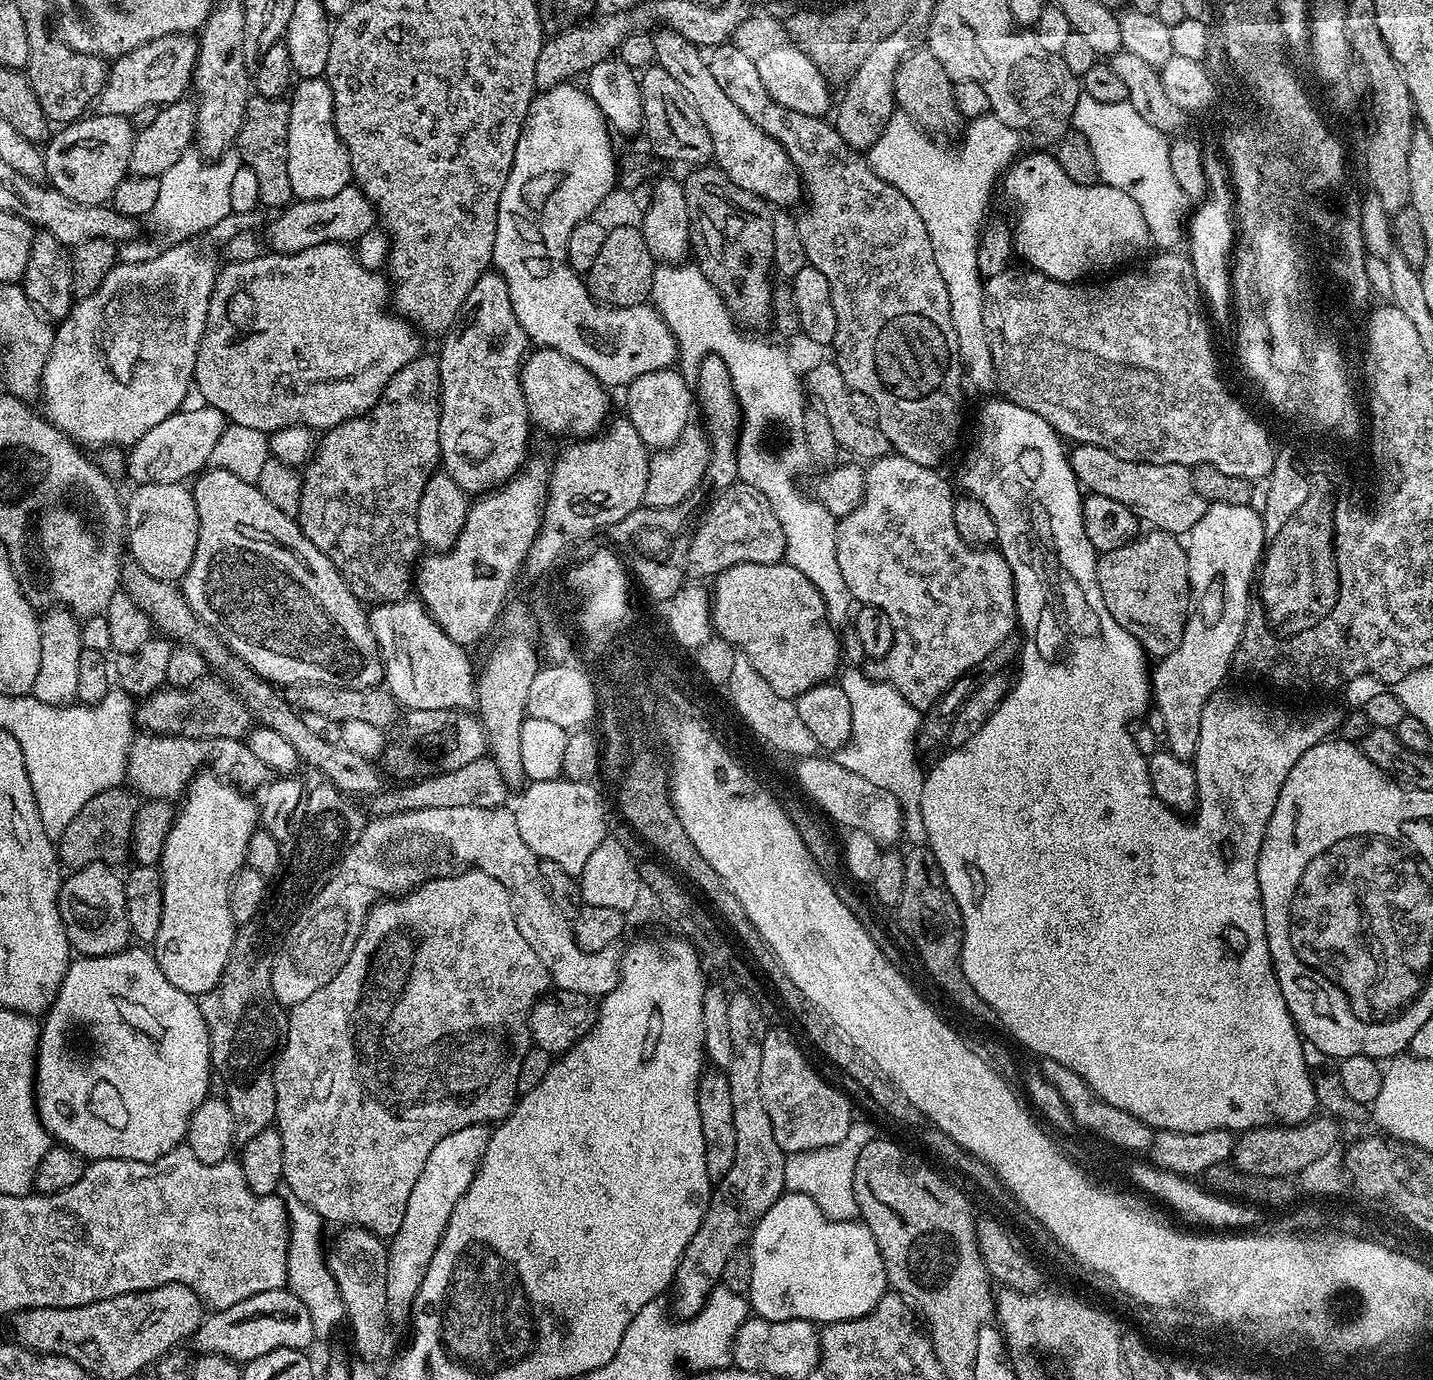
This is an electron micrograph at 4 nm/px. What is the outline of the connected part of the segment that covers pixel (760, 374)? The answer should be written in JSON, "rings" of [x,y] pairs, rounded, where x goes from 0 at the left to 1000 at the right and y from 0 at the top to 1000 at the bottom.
{"rings":[[[461,191],[458,195],[456,201],[455,202],[455,213],[454,215],[454,220],[456,221],[458,226],[463,230],[463,232],[468,236],[468,239],[470,242],[474,254],[477,255],[480,258],[486,258],[485,259],[491,259],[495,257],[500,258],[507,265],[507,268],[509,268],[509,277],[512,280],[512,286],[516,292],[516,303],[517,309],[514,320],[514,334],[515,335],[515,348],[517,351],[523,351],[526,352],[526,355],[529,355],[529,358],[535,358],[535,364],[537,364],[537,367],[540,367],[540,372],[543,375],[543,379],[546,380],[546,387],[548,388],[548,399],[547,399],[547,406],[551,410],[554,410],[554,413],[560,413],[560,416],[562,416],[562,419],[565,419],[565,422],[568,422],[568,428],[571,428],[571,430],[574,430],[574,436],[576,436],[576,445],[578,449],[582,454],[589,454],[592,451],[593,447],[596,443],[596,433],[593,430],[593,428],[590,425],[590,421],[588,419],[588,413],[585,410],[584,399],[583,399],[583,380],[584,375],[579,372],[579,370],[576,370],[576,367],[574,367],[574,364],[571,364],[569,359],[562,357],[558,354],[558,351],[555,347],[558,345],[558,341],[561,338],[565,338],[565,332],[562,323],[562,307],[560,301],[562,296],[562,282],[560,278],[559,270],[555,270],[555,267],[553,264],[553,261],[544,252],[542,249],[538,249],[536,246],[524,246],[515,237],[513,232],[511,231],[511,227],[508,225],[508,222],[504,219],[504,216],[501,213],[501,210],[494,204],[493,199],[490,199],[490,196],[485,191]]]}

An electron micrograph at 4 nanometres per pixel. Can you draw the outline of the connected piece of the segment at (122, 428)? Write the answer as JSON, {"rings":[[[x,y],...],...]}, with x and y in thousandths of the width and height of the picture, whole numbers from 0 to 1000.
{"rings":[[[135,175],[123,177],[121,180],[116,180],[115,183],[114,180],[107,187],[105,187],[102,190],[94,190],[93,191],[82,190],[79,193],[77,199],[74,199],[74,201],[71,201],[71,207],[68,207],[68,210],[66,210],[62,214],[55,215],[51,220],[47,228],[41,233],[40,237],[38,238],[36,244],[36,253],[28,275],[29,291],[31,290],[31,296],[30,296],[30,298],[32,299],[33,307],[37,307],[45,316],[57,322],[91,323],[99,317],[99,314],[102,314],[102,312],[107,312],[107,309],[110,309],[110,306],[116,306],[116,303],[119,303],[119,300],[126,298],[130,283],[135,280],[135,278],[137,257],[144,239],[145,222],[147,222],[151,196],[152,191],[151,191],[149,186],[145,183],[141,183],[140,180]]]}

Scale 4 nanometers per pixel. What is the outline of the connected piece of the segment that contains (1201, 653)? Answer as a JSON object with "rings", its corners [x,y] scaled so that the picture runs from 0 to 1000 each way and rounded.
{"rings":[[[850,364],[849,365],[844,365],[842,372],[839,372],[839,375],[836,375],[836,378],[833,378],[833,381],[828,386],[828,414],[829,416],[829,428],[830,430],[830,443],[829,444],[829,450],[826,454],[825,459],[825,465],[822,465],[822,471],[819,471],[816,474],[814,474],[809,479],[809,481],[803,487],[803,504],[807,507],[807,513],[809,515],[809,525],[812,527],[811,529],[812,536],[815,536],[814,539],[814,544],[819,545],[822,549],[831,551],[834,549],[836,543],[836,532],[839,529],[839,514],[842,512],[842,509],[845,504],[849,504],[852,501],[851,495],[856,491],[857,487],[860,484],[860,478],[863,473],[863,469],[865,467],[865,463],[868,459],[870,454],[870,448],[872,443],[872,436],[875,432],[875,421],[878,417],[878,412],[881,408],[881,404],[883,399],[883,392],[882,391],[882,375],[879,370],[876,371],[874,365],[856,365],[856,364]]]}

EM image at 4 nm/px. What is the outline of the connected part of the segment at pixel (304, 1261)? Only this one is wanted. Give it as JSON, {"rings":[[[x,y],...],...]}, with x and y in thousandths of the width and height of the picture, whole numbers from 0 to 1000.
{"rings":[[[202,866],[200,870],[201,876],[201,929],[200,934],[204,936],[216,949],[216,958],[219,958],[219,969],[226,971],[237,959],[241,959],[241,951],[237,940],[236,932],[233,929],[233,923],[229,920],[227,912],[227,899],[226,901],[226,890],[227,885],[216,874],[214,874],[208,868]]]}

